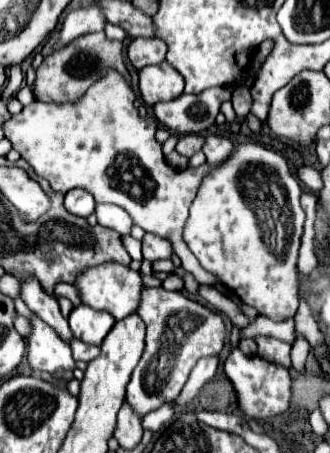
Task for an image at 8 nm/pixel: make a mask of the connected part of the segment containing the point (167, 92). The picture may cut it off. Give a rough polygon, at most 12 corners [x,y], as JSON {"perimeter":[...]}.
{"perimeter":[[166,61],[138,71],[146,105],[172,101],[184,77]]}

